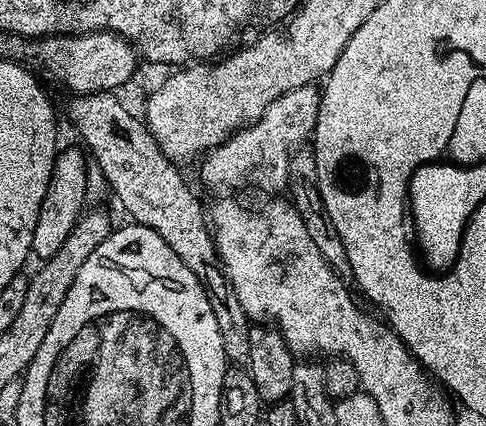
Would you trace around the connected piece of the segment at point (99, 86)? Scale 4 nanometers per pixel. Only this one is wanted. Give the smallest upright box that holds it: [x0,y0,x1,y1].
[39,32,137,94]

